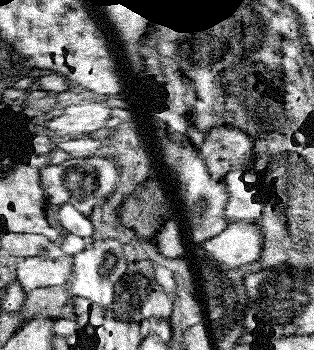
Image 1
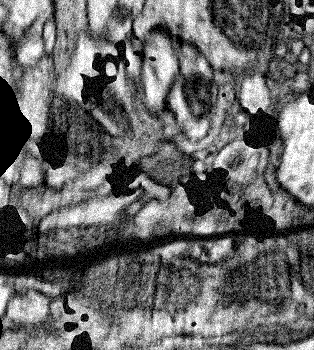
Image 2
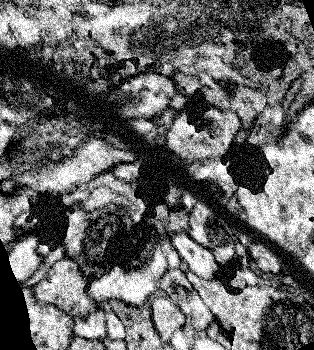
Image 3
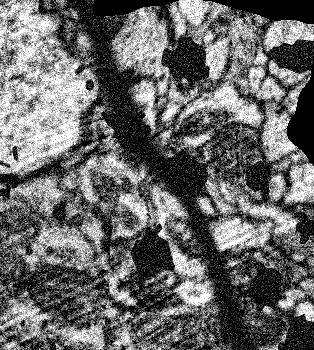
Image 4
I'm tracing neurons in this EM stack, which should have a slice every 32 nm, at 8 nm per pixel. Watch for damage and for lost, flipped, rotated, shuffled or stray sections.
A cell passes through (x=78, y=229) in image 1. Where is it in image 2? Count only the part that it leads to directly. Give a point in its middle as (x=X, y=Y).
(x=161, y=61)

